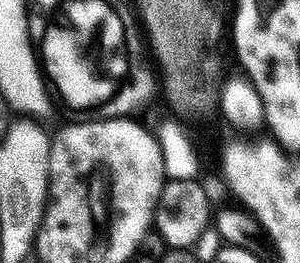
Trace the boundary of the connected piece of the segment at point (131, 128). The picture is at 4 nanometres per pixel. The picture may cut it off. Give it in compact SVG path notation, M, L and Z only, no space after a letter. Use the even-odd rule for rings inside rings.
M120 117L117 119L75 121L72 122L72 127L63 127L59 132L54 132L51 140L51 156L49 157L48 173L50 175L50 183L57 183L57 187L59 187L59 179L63 183L67 183L71 179L79 179L81 173L87 173L89 175L91 171L99 169L99 157L113 157L113 159L107 159L107 161L113 161L113 169L117 171L115 175L121 177L119 179L119 185L131 185L135 213L129 219L133 223L133 229L129 233L135 239L135 244L140 246L141 237L145 237L147 232L152 230L155 221L155 203L161 197L161 189L165 182L165 168L163 166L163 158L161 157L161 149L154 134L148 128L146 131L141 124L134 123L133 120L134 118L131 117Z

